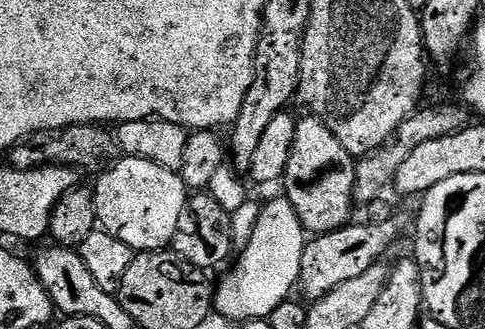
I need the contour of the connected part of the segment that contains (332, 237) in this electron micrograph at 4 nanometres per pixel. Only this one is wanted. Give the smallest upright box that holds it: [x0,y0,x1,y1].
[297,216,409,300]

